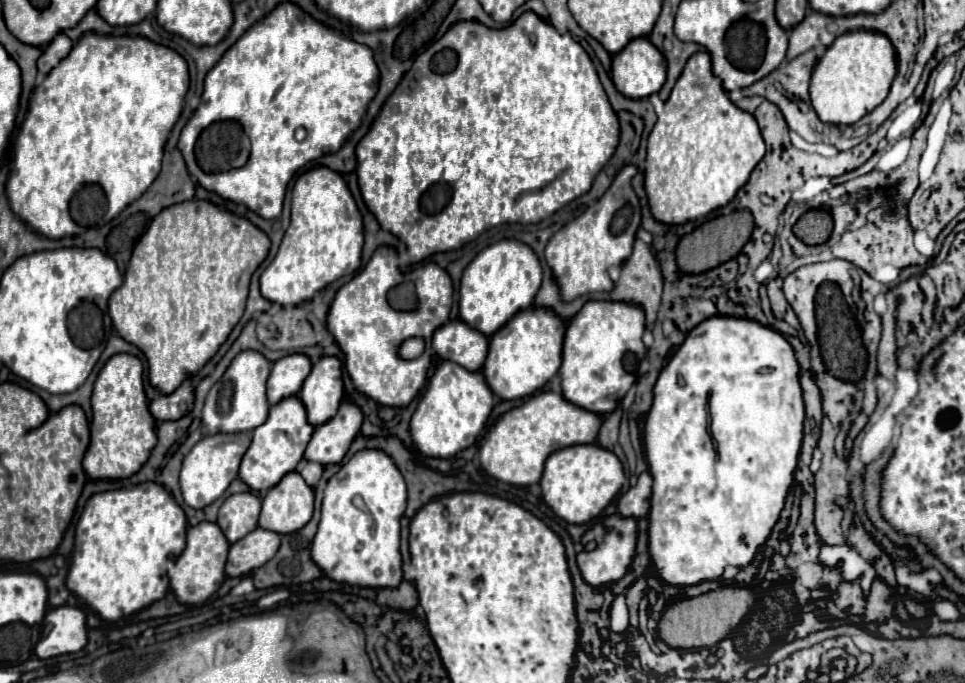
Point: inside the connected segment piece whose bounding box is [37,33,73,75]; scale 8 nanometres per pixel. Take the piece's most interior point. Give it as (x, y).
(61, 45)

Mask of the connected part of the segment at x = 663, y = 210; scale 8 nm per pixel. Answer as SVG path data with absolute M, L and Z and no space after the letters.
M709 53L691 55L647 143L645 191L653 217L679 225L727 205L763 155L765 143L757 121L729 101L711 69Z

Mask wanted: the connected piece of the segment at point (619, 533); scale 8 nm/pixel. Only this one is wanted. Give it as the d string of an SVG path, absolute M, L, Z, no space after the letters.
M611 515L605 521L593 525L581 539L583 551L577 555L577 565L581 569L583 579L593 585L605 585L611 581L619 581L625 573L627 567L633 561L635 555L635 543L637 543L637 521L633 517L621 517L621 515Z

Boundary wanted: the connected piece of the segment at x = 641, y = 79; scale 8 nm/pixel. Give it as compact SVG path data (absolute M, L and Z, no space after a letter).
M647 37L633 39L625 49L613 55L611 79L619 93L631 99L649 97L665 83L665 57Z

